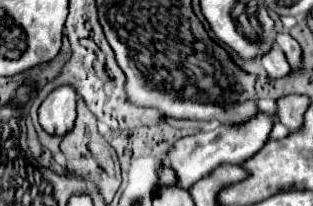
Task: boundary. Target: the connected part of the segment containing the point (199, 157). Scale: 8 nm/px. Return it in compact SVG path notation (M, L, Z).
M257 113L257 117L253 117L253 121L247 121L245 125L219 125L209 133L197 133L193 137L179 139L171 149L167 161L177 173L177 185L189 189L195 181L199 181L201 177L205 177L207 173L211 173L215 167L223 163L239 165L247 161L267 143L273 125L275 125L275 117L267 113Z

